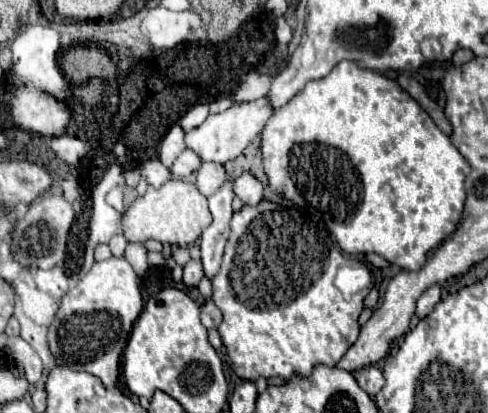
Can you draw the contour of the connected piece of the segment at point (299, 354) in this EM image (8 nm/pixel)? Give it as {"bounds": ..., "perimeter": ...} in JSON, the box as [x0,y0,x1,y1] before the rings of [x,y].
{"bounds":[213,200,365,382],"perimeter":[[[261,200],[257,206],[243,206],[231,218],[231,236],[227,240],[223,264],[219,276],[213,282],[213,302],[223,312],[219,334],[229,356],[233,372],[255,382],[257,378],[283,376],[309,376],[317,364],[335,366],[347,348],[359,336],[357,318],[363,310],[365,292],[353,294],[349,300],[333,284],[335,272],[345,258],[341,250],[331,242],[325,228],[305,222],[297,208],[285,208],[269,200]]]}

